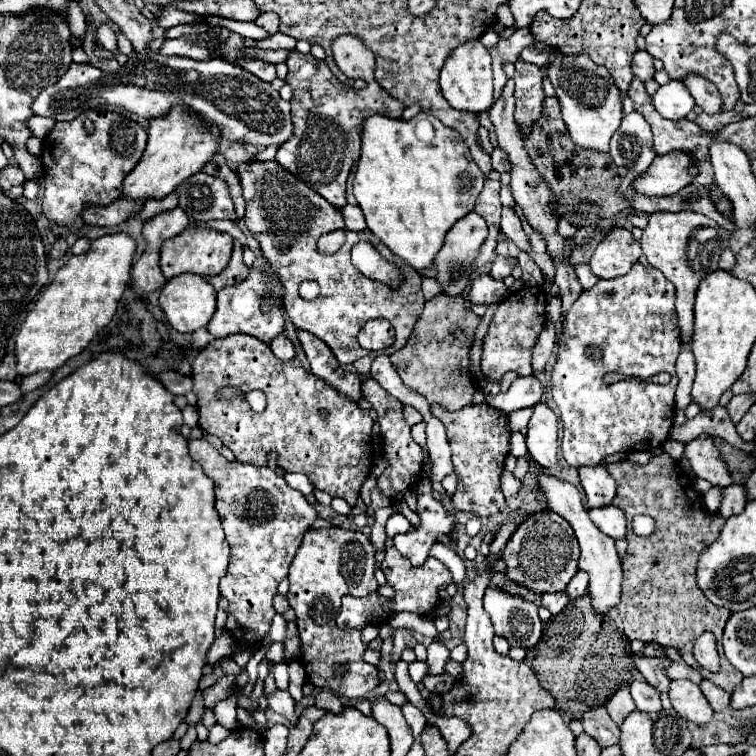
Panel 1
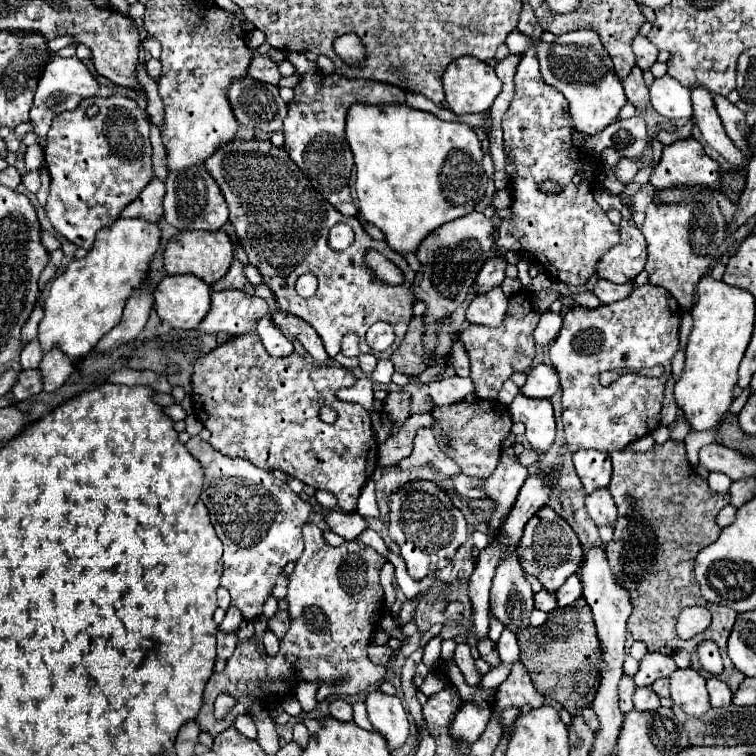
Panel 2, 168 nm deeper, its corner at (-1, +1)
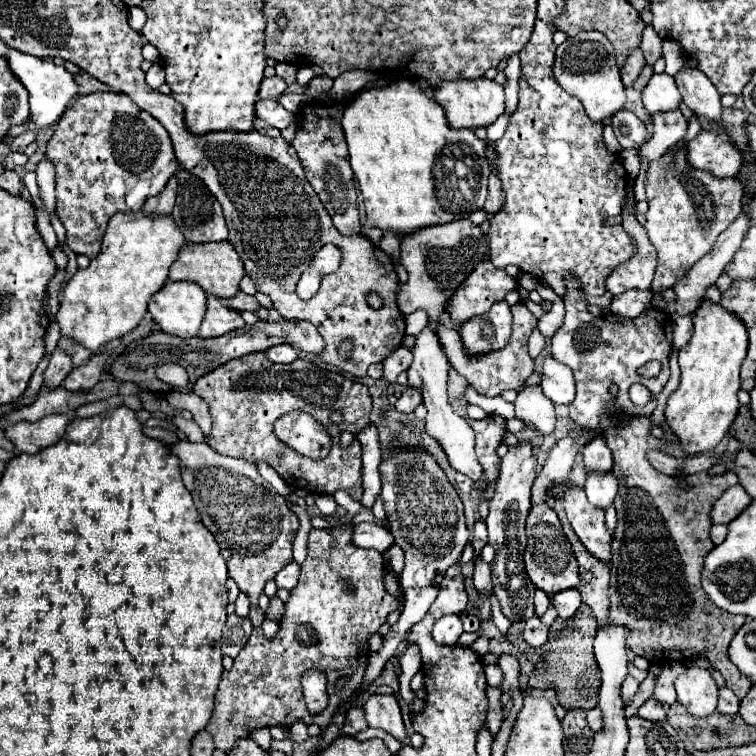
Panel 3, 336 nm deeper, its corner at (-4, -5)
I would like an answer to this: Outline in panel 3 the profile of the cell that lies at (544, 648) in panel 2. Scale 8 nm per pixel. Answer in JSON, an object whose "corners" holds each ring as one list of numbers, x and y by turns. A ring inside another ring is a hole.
{"corners":[[581,604,579,610,571,618,567,618,567,620,555,618,555,622,549,628,549,640,539,648,529,646,521,636,519,638,515,636,513,646,535,666,535,672,529,678,529,686,539,688,539,690,553,688,557,692,559,704,565,710,575,710,575,708,591,710,591,708,595,708,599,684,601,684,599,666,593,658,595,630,597,630,597,622,595,622,591,608]]}

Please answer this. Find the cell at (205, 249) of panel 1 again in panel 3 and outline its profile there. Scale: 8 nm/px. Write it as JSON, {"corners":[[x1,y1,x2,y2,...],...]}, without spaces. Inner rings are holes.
{"corners":[[207,242,207,244,185,244,179,250,177,260,169,270,169,280,189,280,205,288,207,294,217,298,231,298,239,290,239,282,245,276,243,262,231,242]]}

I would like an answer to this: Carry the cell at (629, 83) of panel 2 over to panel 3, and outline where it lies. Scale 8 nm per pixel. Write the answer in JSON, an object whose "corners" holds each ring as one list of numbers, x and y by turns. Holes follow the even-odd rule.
{"corners":[[635,48,635,50,631,52,631,56,627,58,625,68,621,70,621,80,623,80,625,88,633,88,633,84,635,84,635,80,639,78,639,74,641,74,643,66,645,66,643,54,641,54,641,50,639,50,639,48]]}

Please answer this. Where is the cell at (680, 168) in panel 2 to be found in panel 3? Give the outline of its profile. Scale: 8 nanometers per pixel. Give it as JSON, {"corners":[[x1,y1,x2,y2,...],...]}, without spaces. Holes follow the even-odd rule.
{"corners":[[699,132,687,144,687,164,697,170,709,170,717,178,731,178,741,166,739,150,723,132]]}

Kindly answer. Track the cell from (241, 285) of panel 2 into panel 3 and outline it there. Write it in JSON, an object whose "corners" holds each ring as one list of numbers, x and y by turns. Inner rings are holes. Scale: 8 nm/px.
{"corners":[[239,290,233,298,225,300,225,304,227,304,229,308,233,308,233,310,249,310,249,312,257,314,259,320,267,320,267,308,263,308,263,306,255,300,255,296,245,294,243,290]]}

